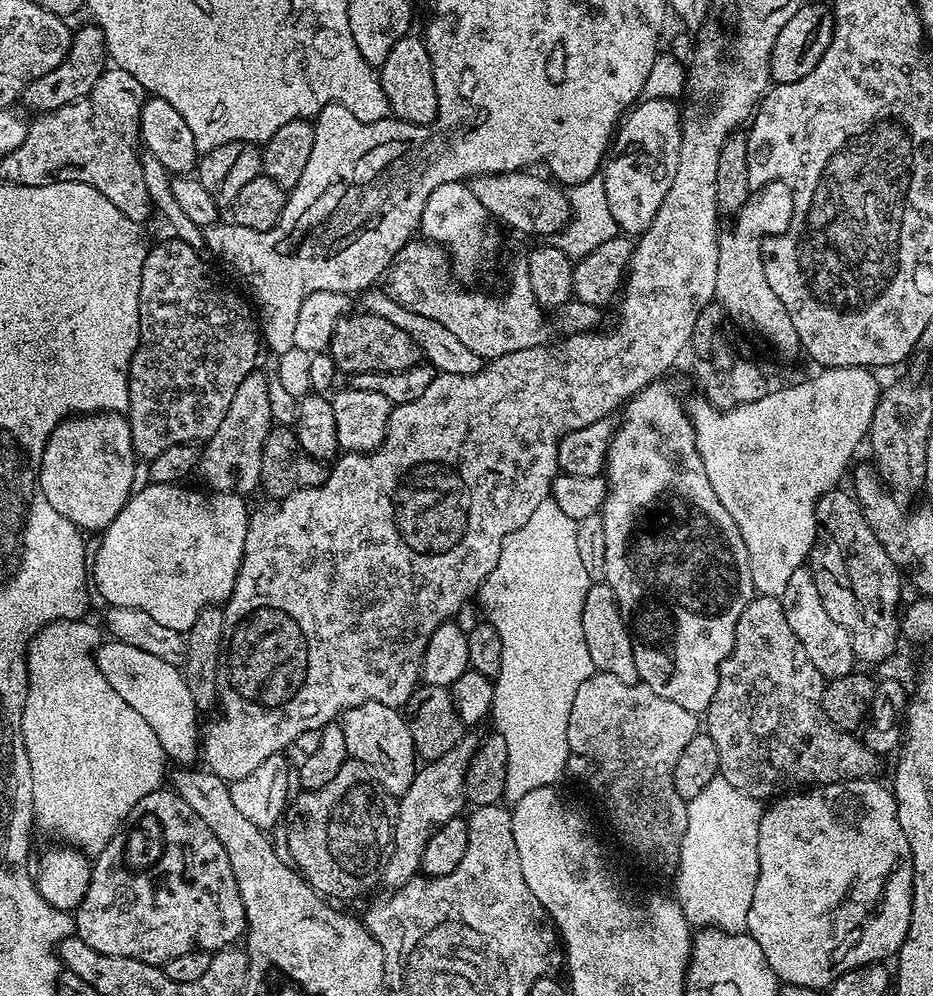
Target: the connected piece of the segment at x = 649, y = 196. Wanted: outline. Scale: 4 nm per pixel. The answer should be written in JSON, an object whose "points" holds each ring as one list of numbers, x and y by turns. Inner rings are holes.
{"points":[[643,99,625,115,610,145,611,155,602,165,606,204,621,233,639,237,654,222,658,194,667,192,669,182,678,170,682,112,675,99]]}

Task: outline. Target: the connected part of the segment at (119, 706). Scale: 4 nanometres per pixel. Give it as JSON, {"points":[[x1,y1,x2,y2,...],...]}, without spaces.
{"points":[[84,618,79,620,55,620,52,624,47,624,28,645,26,653,28,657,28,693,26,694,26,706,22,714,22,738,26,746,26,754,30,758,32,810,35,823,39,827,41,824,46,831,61,836,64,839,61,841,65,845,85,854,98,854,108,845,110,838,114,838,114,834,121,831,122,825,132,816,132,811,137,802,142,798,146,798,146,794,161,791,163,784,160,783,163,780,165,783,166,780,166,772,164,776,166,757,162,750,162,742,158,742,158,734,154,734,154,730,150,730,150,722,146,722,146,718,142,718,142,714,138,714,138,710,126,706,126,702,122,702,122,698,118,698,118,690,114,690,114,686,110,686,110,682,106,682,102,670,96,664,94,655,102,643,101,629,99,627,96,629,94,625,87,624,86,621,87,619]]}

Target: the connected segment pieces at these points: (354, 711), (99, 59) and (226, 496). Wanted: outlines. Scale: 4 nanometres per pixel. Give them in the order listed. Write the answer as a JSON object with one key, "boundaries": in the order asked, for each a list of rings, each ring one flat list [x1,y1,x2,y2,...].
{"boundaries":[[[366,702,362,706,354,706,346,710,342,717,342,727,346,734,346,750,351,759,362,762,376,775,376,780,394,798,404,795,406,790,410,790,410,782,414,782,418,771,418,757,414,738,410,738,410,726,405,713,399,708,382,706,382,702]],[[88,22,85,28,76,28,72,34,72,45,65,60,50,74,38,78,24,90,22,104,32,111,32,114,53,112,62,106,70,106,75,100,86,98,94,86,98,86,98,78,102,78,110,57,106,38,102,29,95,23]],[[148,482,145,485,144,489,141,487,139,490,133,491,132,496,126,502,126,506,118,514,118,518,108,528,104,529,99,537,99,540,101,539,100,549,96,552,96,560,94,556,90,564,92,582,95,589,97,586,101,596,107,601,107,605,111,607,126,606,127,609,144,610,146,614,150,614,152,618,157,619,162,626,187,633,187,630,194,624,196,618,205,608,221,605,232,595,233,586,236,585,238,570,242,562,242,554,246,550,246,530,248,529,250,508,244,505,245,497,235,492,212,492,211,494,207,491,204,491,205,493,195,492,192,488,184,488,188,486,185,486,183,483,153,484]]]}

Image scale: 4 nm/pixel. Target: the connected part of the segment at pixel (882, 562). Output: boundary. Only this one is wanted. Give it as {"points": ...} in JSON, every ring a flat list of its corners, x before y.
{"points":[[840,486,831,488,818,498,816,526,828,537,824,540,820,560,813,559,810,567,826,614,850,634,850,646,857,661,864,663,865,660,869,666,875,666,897,651,896,639,902,636,902,573,890,554,886,554,882,542,878,542,855,495,842,489]]}

